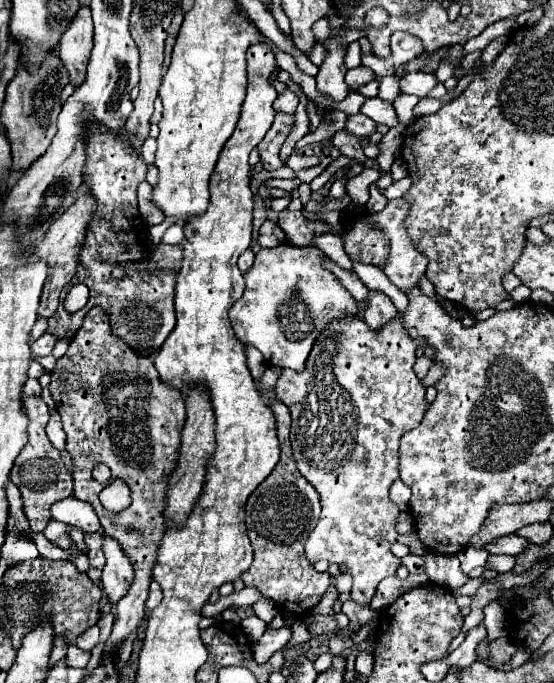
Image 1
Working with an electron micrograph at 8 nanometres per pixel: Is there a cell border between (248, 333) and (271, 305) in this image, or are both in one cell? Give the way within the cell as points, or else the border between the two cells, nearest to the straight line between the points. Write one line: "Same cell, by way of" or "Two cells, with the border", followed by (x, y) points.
Same cell, by way of (257, 321)

